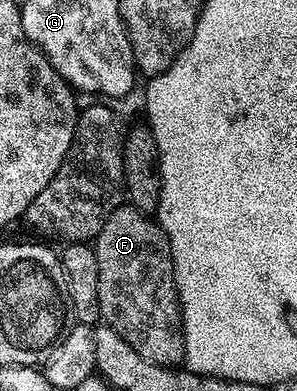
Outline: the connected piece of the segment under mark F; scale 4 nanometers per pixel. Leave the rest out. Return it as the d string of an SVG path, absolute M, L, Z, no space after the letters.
M122 204L112 210L95 239L98 260L98 312L100 321L119 334L151 364L177 368L185 361L185 333L181 323L181 301L173 279L173 261L169 241L152 217L140 214L135 207Z

